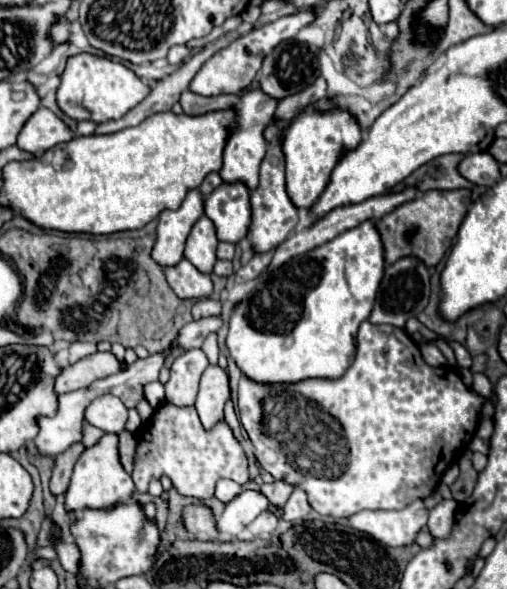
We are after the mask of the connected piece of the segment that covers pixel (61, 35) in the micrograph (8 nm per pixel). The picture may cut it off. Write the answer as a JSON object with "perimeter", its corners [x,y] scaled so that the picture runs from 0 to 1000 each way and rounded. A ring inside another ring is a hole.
{"perimeter":[[[132,37],[108,41],[108,44],[101,48],[101,61],[105,61],[108,75],[120,75],[120,71],[128,71],[128,68],[132,68],[132,61],[136,61],[136,44],[132,44]]]}

